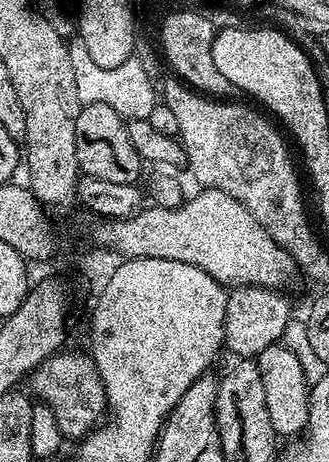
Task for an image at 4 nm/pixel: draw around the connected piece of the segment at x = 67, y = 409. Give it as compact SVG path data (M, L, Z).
M59 351L51 354L28 377L28 383L34 388L33 396L47 405L55 413L63 438L81 439L97 429L106 413L106 392L89 352L66 353Z

